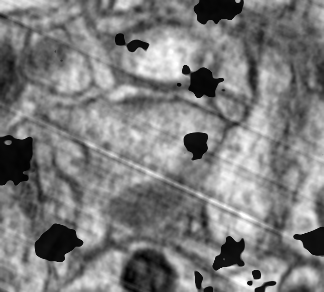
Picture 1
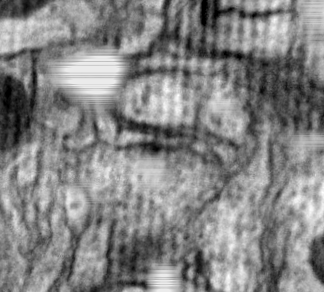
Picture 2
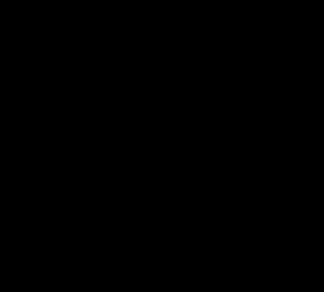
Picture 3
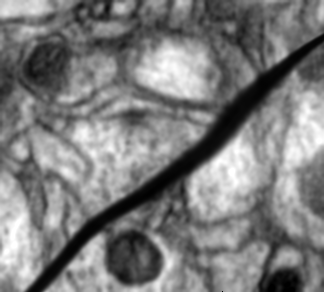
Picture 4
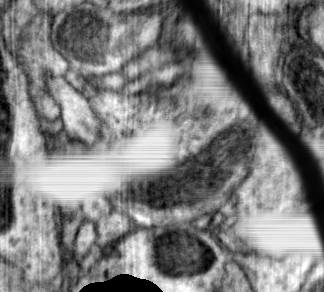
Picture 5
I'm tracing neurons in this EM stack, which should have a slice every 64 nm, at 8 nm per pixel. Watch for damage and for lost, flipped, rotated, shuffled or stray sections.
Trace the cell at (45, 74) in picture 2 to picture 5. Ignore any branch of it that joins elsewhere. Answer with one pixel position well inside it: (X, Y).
(89, 41)

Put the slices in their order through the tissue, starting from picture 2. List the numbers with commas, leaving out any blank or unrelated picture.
2, 1, 4, 5

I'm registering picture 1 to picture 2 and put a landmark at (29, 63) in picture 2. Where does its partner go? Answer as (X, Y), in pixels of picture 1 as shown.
(24, 21)

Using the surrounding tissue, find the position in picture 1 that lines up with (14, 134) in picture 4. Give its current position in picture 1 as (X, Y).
(12, 124)

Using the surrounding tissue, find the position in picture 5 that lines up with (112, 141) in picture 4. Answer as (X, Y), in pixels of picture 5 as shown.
(138, 118)

